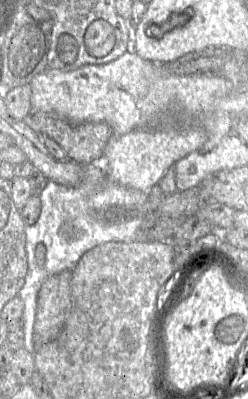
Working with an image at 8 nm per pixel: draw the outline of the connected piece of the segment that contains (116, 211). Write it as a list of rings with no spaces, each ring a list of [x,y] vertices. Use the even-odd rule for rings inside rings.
[[[102,158],[100,162],[91,163],[88,165],[83,166],[83,177],[80,182],[73,186],[66,186],[54,181],[48,181],[46,187],[41,192],[40,200],[41,200],[41,213],[37,220],[37,222],[33,225],[26,225],[25,226],[25,237],[26,237],[26,252],[27,252],[27,264],[28,270],[25,277],[25,282],[20,289],[18,296],[24,302],[24,312],[22,315],[22,322],[24,325],[24,334],[25,334],[25,345],[28,351],[35,353],[35,345],[33,342],[33,331],[34,331],[34,323],[36,317],[36,310],[37,310],[37,302],[38,302],[38,293],[42,286],[42,284],[52,275],[61,273],[65,270],[73,270],[79,259],[90,249],[101,245],[106,242],[116,241],[116,242],[135,242],[138,240],[142,240],[142,226],[144,225],[145,221],[150,218],[149,216],[149,194],[147,192],[143,192],[141,190],[133,189],[124,185],[120,184],[111,184],[107,182],[107,176],[105,167],[102,163]]]

